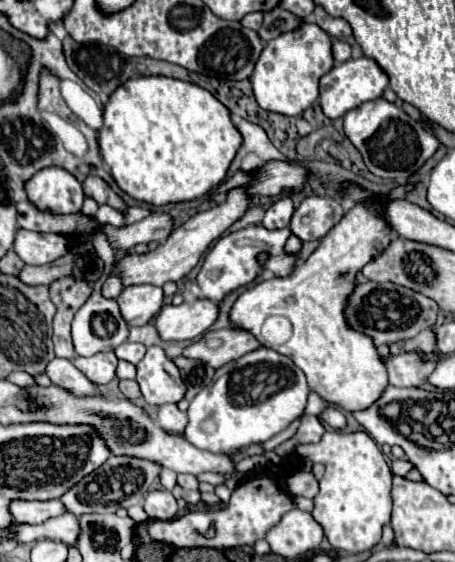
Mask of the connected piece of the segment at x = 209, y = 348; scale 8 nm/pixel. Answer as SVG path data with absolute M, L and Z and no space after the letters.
M227 327L219 331L207 331L199 341L185 347L181 355L189 359L199 359L213 369L219 369L223 363L239 359L239 355L245 355L255 347L261 345L253 335L247 335L247 331L239 331L235 327Z

